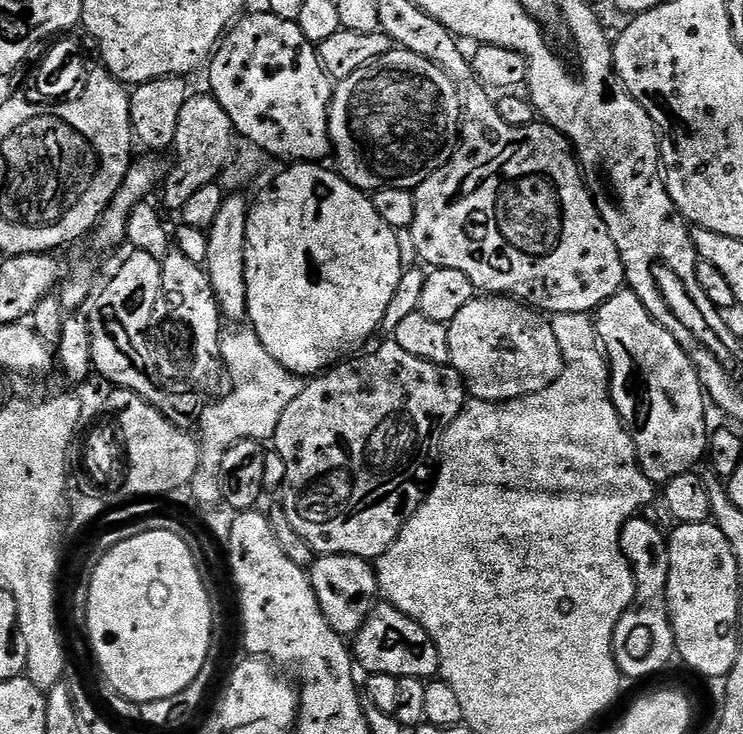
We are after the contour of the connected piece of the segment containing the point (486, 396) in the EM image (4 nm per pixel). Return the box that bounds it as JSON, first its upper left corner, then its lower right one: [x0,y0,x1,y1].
[449,294,564,400]

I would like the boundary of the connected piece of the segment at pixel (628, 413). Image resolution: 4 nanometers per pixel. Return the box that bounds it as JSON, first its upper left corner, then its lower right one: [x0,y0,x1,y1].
[594,290,710,486]

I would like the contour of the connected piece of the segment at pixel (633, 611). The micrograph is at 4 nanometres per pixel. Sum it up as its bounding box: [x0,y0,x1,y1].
[612,518,677,680]

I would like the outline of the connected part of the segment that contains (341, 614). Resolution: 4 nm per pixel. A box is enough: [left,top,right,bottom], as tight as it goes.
[310,554,381,637]

